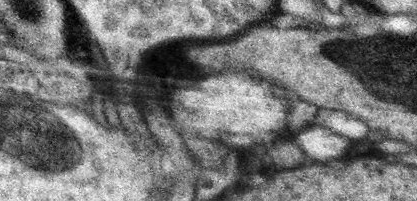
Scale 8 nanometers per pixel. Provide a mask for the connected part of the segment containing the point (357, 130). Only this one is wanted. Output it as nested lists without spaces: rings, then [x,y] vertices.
[[[319,109],[315,122],[332,133],[339,134],[341,138],[349,138],[351,142],[363,140],[367,138],[367,134],[371,134],[369,125],[366,125],[361,118],[355,118],[341,110]]]

